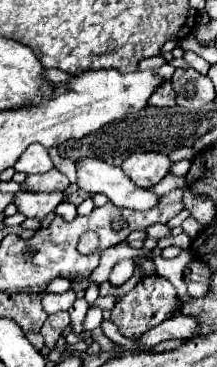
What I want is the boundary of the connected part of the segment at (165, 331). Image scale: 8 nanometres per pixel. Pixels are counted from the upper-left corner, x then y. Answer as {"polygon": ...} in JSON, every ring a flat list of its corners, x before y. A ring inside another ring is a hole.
{"polygon":[[176,315,170,321,164,321,162,325,156,325,154,329,150,329,150,333,146,333,146,337,140,337,140,345,144,349,148,349,166,339,184,339,186,341,198,333,198,327,200,327,200,323,194,317]]}

